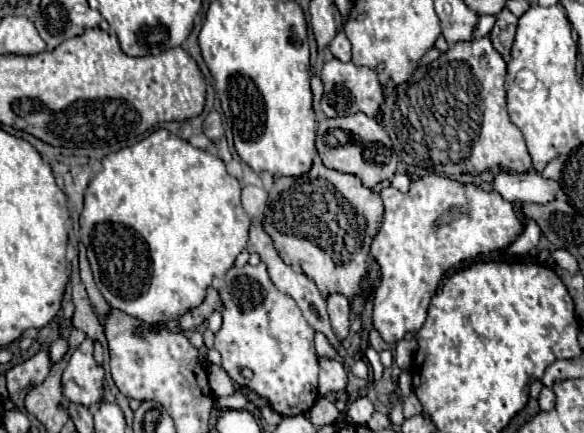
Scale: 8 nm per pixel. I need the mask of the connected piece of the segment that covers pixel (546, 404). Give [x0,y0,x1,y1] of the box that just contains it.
[538,388,556,410]

